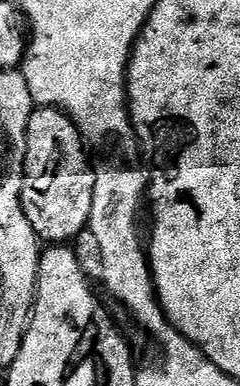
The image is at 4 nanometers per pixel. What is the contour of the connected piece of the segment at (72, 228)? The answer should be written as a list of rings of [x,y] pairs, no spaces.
[[[35,107],[26,131],[26,181],[22,205],[39,241],[62,246],[87,231],[94,198],[94,166],[78,127],[59,108]]]

